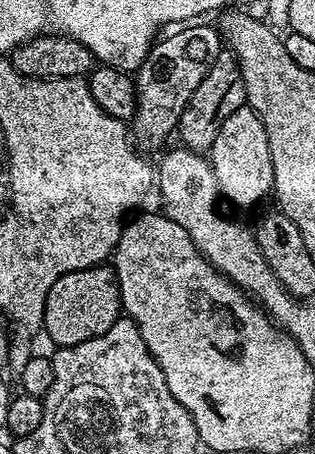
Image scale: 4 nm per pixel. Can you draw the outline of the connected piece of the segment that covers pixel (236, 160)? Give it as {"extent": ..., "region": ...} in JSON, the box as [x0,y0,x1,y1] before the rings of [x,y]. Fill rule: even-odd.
{"extent":[210,105,274,207],"region":[[[245,105],[239,107],[226,121],[222,121],[222,129],[218,129],[218,137],[214,137],[214,145],[210,152],[212,172],[221,196],[229,199],[236,207],[252,207],[264,198],[269,198],[274,181],[274,165],[270,161],[270,141],[266,141],[266,129],[262,129],[262,121]]]}

